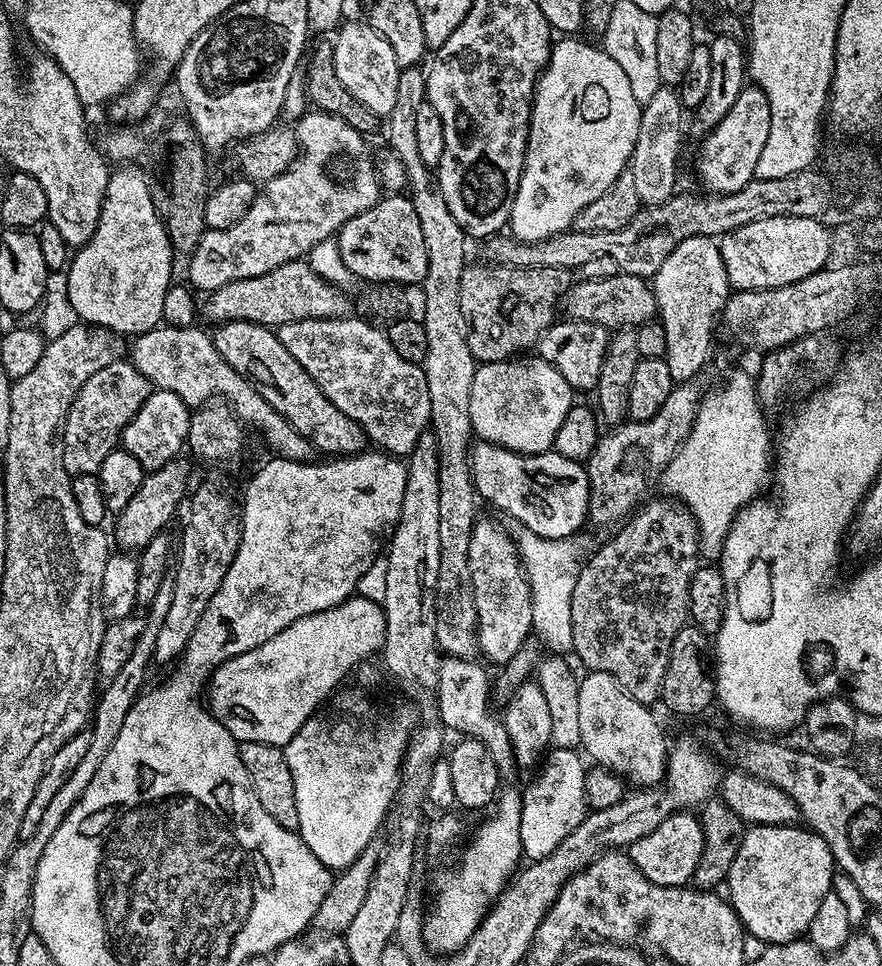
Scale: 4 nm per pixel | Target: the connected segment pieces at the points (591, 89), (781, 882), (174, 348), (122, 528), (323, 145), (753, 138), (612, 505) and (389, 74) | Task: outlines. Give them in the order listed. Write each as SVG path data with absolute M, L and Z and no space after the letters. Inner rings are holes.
M560 38L553 43L552 57L549 58L544 73L540 75L540 80L536 83L536 94L532 98L532 120L528 123L528 149L518 194L512 203L511 235L517 240L525 240L527 244L533 244L541 239L548 240L560 232L569 231L573 227L573 217L579 214L581 207L594 202L596 197L603 195L607 189L612 187L613 181L629 167L632 151L638 142L638 105L633 91L628 89L626 78L620 74L618 62L614 62L610 58L610 54L598 50L597 45L595 48L592 44L565 44L562 40L565 39Z
M758 824L749 827L742 838L742 846L738 846L738 854L734 858L734 866L730 866L730 874L726 881L727 899L730 901L744 931L756 940L765 940L765 945L789 944L792 940L801 939L818 911L818 906L833 891L832 872L834 861L832 852L826 841L815 830L808 832L801 826L779 824L766 826Z
M162 324L152 328L148 332L137 335L133 340L134 346L129 349L128 360L132 363L150 384L157 389L172 391L178 395L190 408L201 407L213 400L223 400L228 404L234 415L245 425L254 426L265 438L267 444L277 455L285 459L305 461L312 454L312 447L308 440L302 438L297 431L294 431L288 422L281 415L277 414L272 406L252 386L244 376L238 374L232 366L217 352L211 335L206 331L198 329L198 326L190 328L176 328Z
M175 458L166 462L160 469L145 475L142 486L138 486L138 494L126 502L126 506L115 517L116 536L114 532L114 544L117 549L123 550L128 554L139 553L144 548L150 538L154 538L158 533L165 531L168 523L176 516L176 511L180 508L180 503L185 503L189 495L188 488L188 464L183 458Z
M309 110L295 121L294 129L299 143L303 145L302 151L296 157L291 164L291 167L285 169L284 172L278 174L273 180L268 181L257 191L256 197L253 200L253 204L247 210L246 214L243 214L241 220L236 224L230 226L228 229L214 229L205 231L204 237L196 243L196 247L192 250L192 255L187 257L186 264L188 264L188 280L187 283L191 285L193 289L201 290L204 294L209 294L218 290L219 287L226 286L230 282L238 282L239 279L256 278L259 275L266 274L267 271L273 271L276 267L282 266L283 263L288 263L291 260L298 260L307 257L307 252L311 248L316 248L324 239L335 237L339 233L340 227L343 226L350 218L354 218L358 214L362 214L366 210L370 210L370 206L374 206L382 199L382 189L380 180L377 176L377 165L372 160L372 152L368 149L368 144L363 135L359 132L355 132L353 128L346 122L342 122L342 118L332 116L328 112L321 112L319 110Z
M755 84L747 85L740 92L734 106L705 136L707 136L698 152L698 176L704 183L703 191L713 196L725 196L742 190L752 179L755 179L759 155L766 146L770 132L770 106L765 92Z
M692 382L677 383L654 418L618 424L601 435L586 461L588 515L591 523L612 524L615 520L623 521L645 499L643 496L648 488L648 479L663 473L692 428L692 419L702 399L702 392L695 386Z
M367 22L361 24L339 25L340 33L332 40L334 50L334 70L338 70L338 82L366 106L366 110L374 110L374 114L387 118L394 110L397 101L398 80L401 72L399 62L394 58L394 50L390 50L390 42L382 38Z

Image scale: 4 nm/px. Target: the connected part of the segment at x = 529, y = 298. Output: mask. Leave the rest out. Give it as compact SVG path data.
M487 262L469 263L464 271L460 274L460 309L462 310L462 318L464 319L464 330L466 332L466 346L470 346L470 354L480 364L498 364L501 362L511 361L513 358L519 357L528 347L530 349L536 346L549 327L557 319L558 305L564 297L564 293L574 283L574 276L569 269L566 268L510 268L507 266L493 266Z

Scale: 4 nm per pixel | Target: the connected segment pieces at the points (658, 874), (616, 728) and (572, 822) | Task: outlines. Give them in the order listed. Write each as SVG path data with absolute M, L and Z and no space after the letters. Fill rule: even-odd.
M679 810L667 816L654 830L650 830L646 838L638 838L638 842L634 842L626 850L626 855L650 882L667 888L679 888L692 880L698 858L702 858L703 845L704 835L699 815Z
M588 672L579 681L578 692L578 715L579 733L581 734L580 745L583 755L593 765L607 768L617 777L629 780L632 784L638 784L641 789L648 790L659 785L668 770L668 754L670 744L664 741L664 736L652 717L653 709L647 704L640 704L630 693L618 686L618 682L610 674L605 672Z
M555 747L543 757L539 768L540 773L529 782L528 789L523 789L522 792L520 850L529 861L541 860L554 854L554 850L562 846L562 838L569 836L583 822L586 815L586 764L581 753L575 748Z

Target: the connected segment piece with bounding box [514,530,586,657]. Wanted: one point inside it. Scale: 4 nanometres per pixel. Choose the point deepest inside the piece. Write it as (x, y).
(551, 567)

